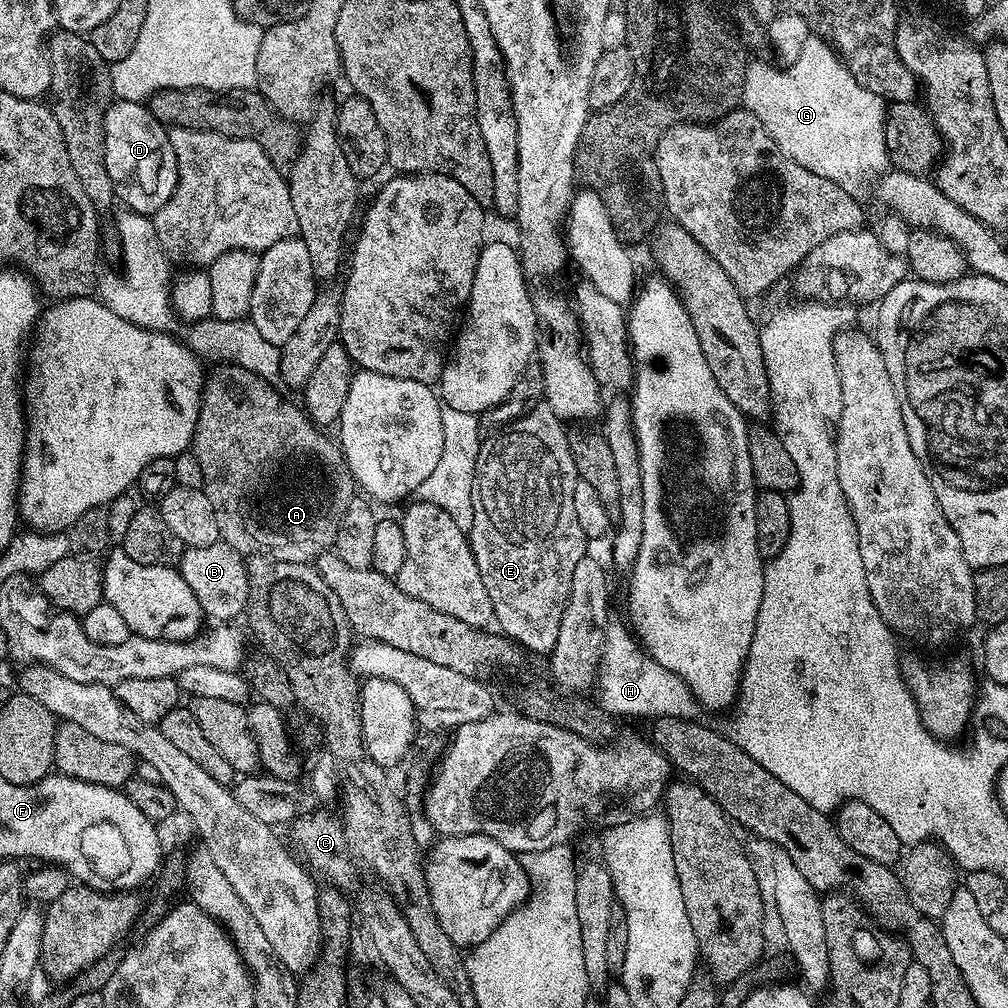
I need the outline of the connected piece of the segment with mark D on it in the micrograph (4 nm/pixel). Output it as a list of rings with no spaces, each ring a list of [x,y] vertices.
[[[116,100],[106,110],[104,119],[104,149],[106,150],[106,174],[110,174],[112,191],[115,199],[120,200],[130,212],[141,212],[149,218],[155,217],[156,211],[174,194],[176,189],[177,166],[174,146],[170,146],[168,128],[154,118],[148,107],[138,100]]]

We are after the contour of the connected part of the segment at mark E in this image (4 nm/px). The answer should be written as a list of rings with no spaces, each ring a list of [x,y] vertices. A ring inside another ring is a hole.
[[[547,402],[537,403],[525,412],[528,412],[525,416],[517,415],[516,421],[513,419],[507,427],[500,430],[505,432],[498,433],[493,440],[485,439],[481,443],[476,459],[476,477],[472,483],[474,518],[470,539],[472,553],[478,562],[478,570],[482,573],[482,582],[486,582],[486,594],[490,594],[490,602],[496,611],[495,623],[500,624],[499,631],[529,653],[548,654],[558,638],[559,626],[570,598],[573,573],[585,555],[589,538],[578,522],[578,514],[574,514],[574,486],[578,477],[574,454],[570,450],[570,436],[567,431],[564,433],[565,421],[554,414]],[[516,500],[520,502],[520,508],[514,508]],[[512,510],[526,512],[526,518],[556,522],[558,536],[554,538],[558,538],[558,544],[532,544],[540,548],[526,548],[530,544],[514,544],[514,538],[508,538],[514,534],[514,522],[506,522],[514,520]]]

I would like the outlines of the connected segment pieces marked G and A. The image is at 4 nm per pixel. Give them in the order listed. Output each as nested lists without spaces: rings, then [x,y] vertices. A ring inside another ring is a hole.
[[[810,34],[806,42],[804,42],[802,51],[798,54],[796,61],[792,62],[787,68],[784,68],[788,69],[787,71],[772,68],[770,63],[762,60],[753,59],[749,61],[741,105],[745,111],[754,114],[754,116],[762,122],[762,126],[766,127],[766,132],[770,134],[774,142],[778,144],[778,148],[782,150],[788,158],[793,158],[794,162],[798,162],[800,166],[804,166],[806,170],[810,170],[811,173],[818,174],[819,177],[834,182],[856,200],[863,201],[868,194],[869,196],[871,195],[875,179],[882,176],[884,172],[887,171],[890,164],[884,130],[888,106],[882,97],[870,92],[870,90],[866,90],[859,82],[853,79],[851,72],[842,60],[840,54],[838,54],[826,40],[825,42],[820,37],[816,36],[816,34]]]
[[[231,362],[221,363],[208,376],[208,381],[203,381],[202,395],[200,396],[200,413],[196,423],[196,433],[192,439],[190,450],[198,458],[202,466],[202,478],[204,479],[204,493],[210,498],[210,502],[216,511],[216,530],[219,539],[225,544],[230,544],[235,552],[241,554],[255,553],[257,556],[268,556],[271,560],[282,562],[298,562],[307,564],[315,561],[317,557],[327,553],[336,543],[338,526],[342,526],[342,518],[350,506],[350,502],[357,499],[358,485],[352,479],[352,472],[348,469],[348,463],[344,457],[344,451],[339,443],[327,436],[327,431],[321,430],[312,423],[307,412],[299,403],[291,404],[272,382],[254,374],[250,370],[240,368]]]

